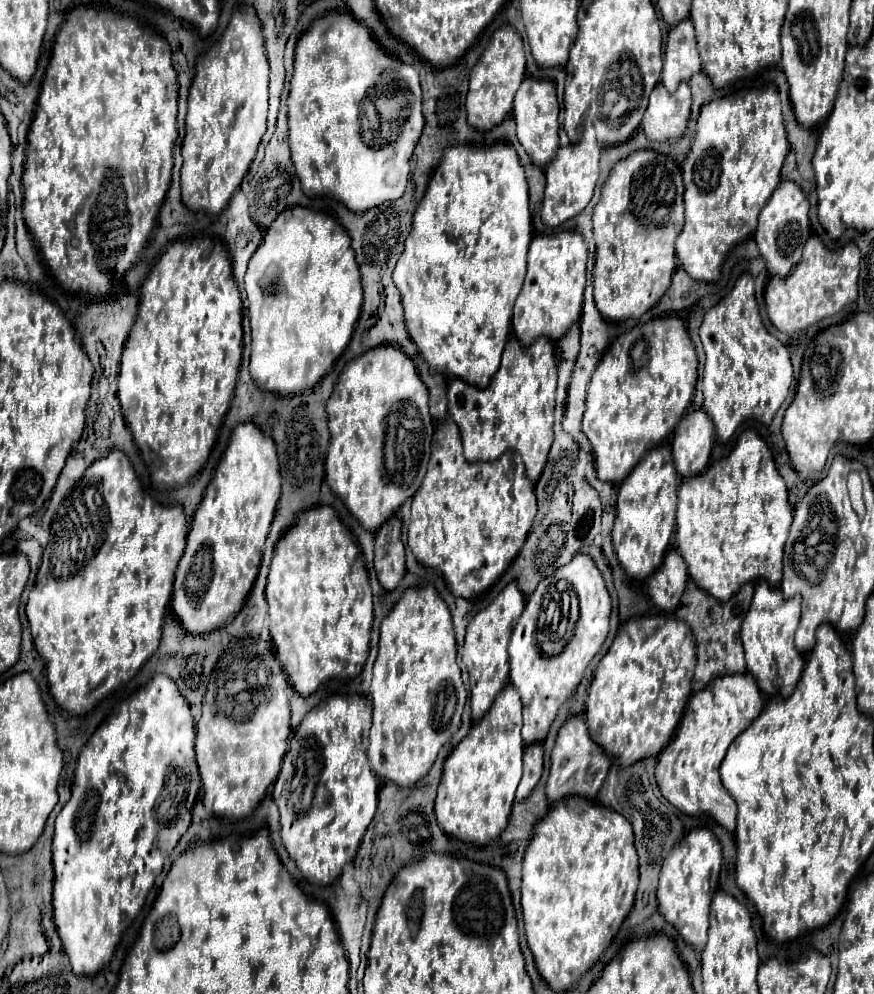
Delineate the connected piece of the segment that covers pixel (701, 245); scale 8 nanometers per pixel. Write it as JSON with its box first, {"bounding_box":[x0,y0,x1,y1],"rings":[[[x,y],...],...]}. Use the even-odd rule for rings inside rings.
{"bounding_box":[676,85,788,283],"rings":[[[766,85],[762,89],[748,91],[744,99],[714,99],[700,109],[698,131],[692,143],[692,151],[682,165],[684,173],[684,205],[686,223],[676,239],[676,257],[680,267],[696,281],[716,283],[722,273],[722,265],[732,247],[746,241],[754,229],[760,209],[772,197],[774,189],[780,185],[780,169],[788,153],[788,139],[780,113],[780,95],[776,85]]]}

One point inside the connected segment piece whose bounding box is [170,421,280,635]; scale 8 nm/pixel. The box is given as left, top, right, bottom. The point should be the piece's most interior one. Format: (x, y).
(224, 548)

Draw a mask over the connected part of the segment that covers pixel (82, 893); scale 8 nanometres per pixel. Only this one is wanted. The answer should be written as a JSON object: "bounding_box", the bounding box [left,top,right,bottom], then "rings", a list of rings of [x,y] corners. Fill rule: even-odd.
{"bounding_box":[52,675,200,975],"rings":[[[156,675],[152,677],[152,681],[138,689],[134,695],[128,697],[128,701],[124,701],[96,731],[94,735],[88,739],[88,743],[82,747],[78,763],[76,763],[76,771],[74,771],[74,783],[72,783],[72,797],[70,801],[64,805],[64,809],[60,811],[58,819],[56,819],[56,835],[54,835],[54,845],[52,845],[52,863],[54,863],[54,889],[52,889],[52,921],[56,925],[58,937],[62,941],[62,951],[66,953],[66,957],[70,959],[72,971],[78,975],[96,975],[100,973],[110,959],[114,957],[114,951],[124,935],[124,931],[132,925],[132,921],[136,919],[138,911],[142,909],[150,889],[154,887],[156,877],[162,873],[164,867],[164,859],[166,855],[176,847],[176,843],[180,841],[180,837],[188,831],[188,825],[192,821],[192,807],[198,801],[198,793],[200,793],[200,775],[198,775],[198,765],[196,765],[196,753],[194,753],[194,719],[190,713],[190,705],[186,703],[186,699],[180,695],[176,683],[172,679],[168,679],[166,675]],[[164,795],[164,813],[154,813],[154,805],[158,801],[158,797]]]}

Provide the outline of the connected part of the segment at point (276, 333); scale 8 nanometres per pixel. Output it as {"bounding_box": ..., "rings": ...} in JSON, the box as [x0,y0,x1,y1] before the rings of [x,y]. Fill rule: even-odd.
{"bounding_box":[244,207,362,395],"rings":[[[288,207],[264,233],[256,255],[252,255],[248,263],[244,285],[252,327],[252,381],[256,381],[262,391],[272,391],[276,395],[300,395],[318,387],[322,377],[350,343],[354,325],[360,317],[362,283],[354,251],[350,249],[350,237],[324,213],[308,207]]]}

